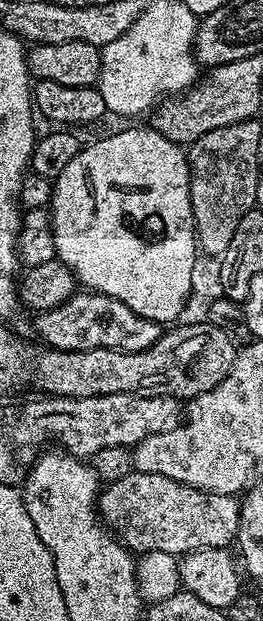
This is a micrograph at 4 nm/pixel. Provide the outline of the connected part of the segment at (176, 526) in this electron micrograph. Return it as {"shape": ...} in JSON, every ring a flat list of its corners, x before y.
{"shape":[[135,469,103,488,98,514,133,553,157,550,179,557,198,549,231,548,237,542,240,529,240,499,237,496,199,491,170,481,170,477]]}

